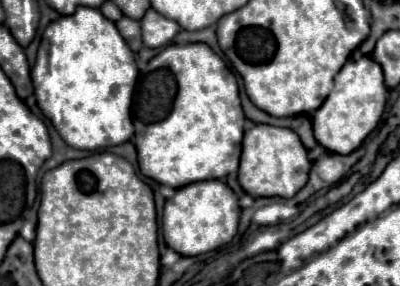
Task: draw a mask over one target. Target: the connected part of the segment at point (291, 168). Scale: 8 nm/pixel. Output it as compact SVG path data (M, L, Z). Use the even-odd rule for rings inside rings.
M255 124L243 136L243 154L239 164L239 184L253 198L279 196L293 198L309 178L311 162L299 136L289 128L277 128L269 124Z

